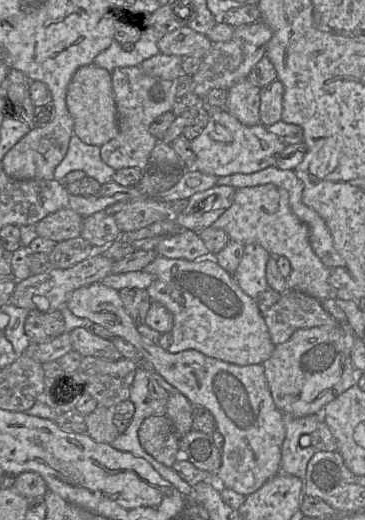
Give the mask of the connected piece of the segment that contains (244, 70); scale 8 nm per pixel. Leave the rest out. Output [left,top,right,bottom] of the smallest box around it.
[192,21,272,98]

